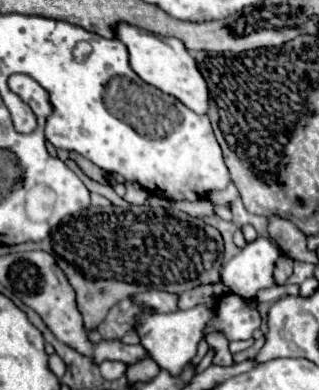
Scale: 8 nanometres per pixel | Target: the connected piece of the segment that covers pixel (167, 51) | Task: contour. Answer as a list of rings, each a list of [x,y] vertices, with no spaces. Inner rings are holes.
[[[121,23],[117,27],[117,39],[121,39],[129,49],[129,61],[133,71],[149,85],[161,89],[167,95],[173,95],[183,105],[187,105],[191,111],[205,115],[209,109],[209,91],[203,75],[197,69],[195,59],[189,55],[185,45],[179,39],[173,37],[161,37],[153,35],[149,31],[141,31],[139,27]]]

